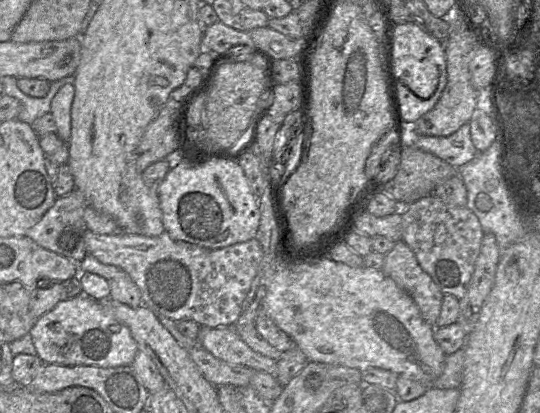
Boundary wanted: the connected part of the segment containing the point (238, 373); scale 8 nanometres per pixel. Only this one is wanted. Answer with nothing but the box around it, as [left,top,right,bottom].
[188,346,254,388]

